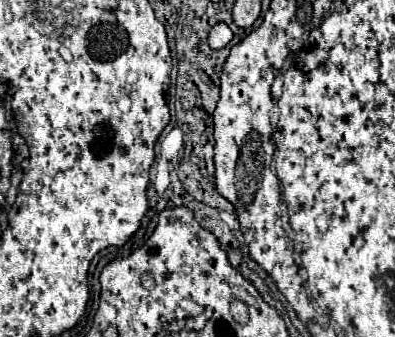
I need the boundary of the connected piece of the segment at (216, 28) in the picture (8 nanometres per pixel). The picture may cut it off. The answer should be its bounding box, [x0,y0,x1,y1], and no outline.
[209,23,233,49]

